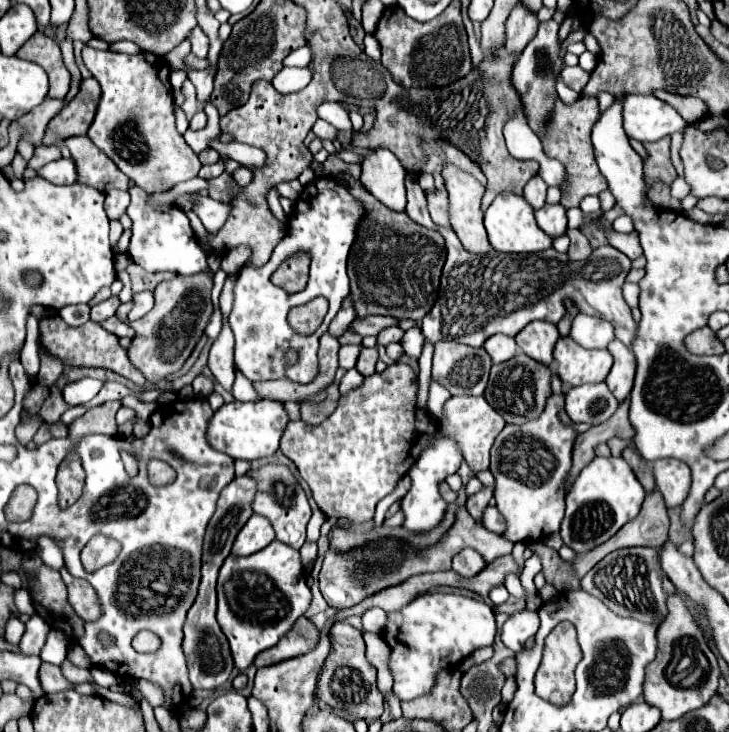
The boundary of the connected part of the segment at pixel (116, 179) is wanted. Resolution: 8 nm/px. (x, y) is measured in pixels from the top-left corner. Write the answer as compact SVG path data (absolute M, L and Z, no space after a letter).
M87 135L71 137L65 141L65 145L69 147L71 157L77 165L79 183L95 187L103 193L111 189L127 189L127 175L123 175L119 167L115 167L115 163L111 163L111 159L107 159L107 155L103 155L103 151L99 151L99 147L87 139Z

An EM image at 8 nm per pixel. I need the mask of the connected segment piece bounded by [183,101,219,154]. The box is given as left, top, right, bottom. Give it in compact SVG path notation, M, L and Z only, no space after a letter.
M207 101L207 105L205 105L203 111L205 111L205 115L209 117L207 127L201 129L201 131L197 131L197 133L192 133L192 130L188 129L183 135L185 141L187 141L187 145L189 145L196 154L207 149L209 143L211 143L211 139L219 133L219 113L217 113L217 109L213 107L213 103Z

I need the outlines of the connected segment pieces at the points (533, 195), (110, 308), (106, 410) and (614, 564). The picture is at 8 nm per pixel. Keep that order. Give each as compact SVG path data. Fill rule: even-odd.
M529 179L523 195L535 209L541 209L547 199L547 183L543 183L543 179Z
M109 297L107 301L103 301L103 303L95 305L95 307L91 307L91 321L95 321L95 323L101 323L101 321L105 321L105 319L113 317L119 306L119 297Z
M107 401L99 407L89 409L69 425L69 439L79 441L79 439L83 439L87 435L95 435L95 433L117 435L118 426L115 417L119 407L121 407L121 401Z
M629 547L617 549L601 559L583 579L581 589L599 597L613 613L623 617L635 617L645 623L661 623L667 615L665 597L673 591L673 583L663 575L659 567L659 549L653 547ZM643 567L647 569L643 583Z

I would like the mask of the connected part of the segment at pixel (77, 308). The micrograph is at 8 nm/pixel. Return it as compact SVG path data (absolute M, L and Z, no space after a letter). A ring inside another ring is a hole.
M67 305L59 311L59 315L73 327L83 325L89 321L89 305Z

